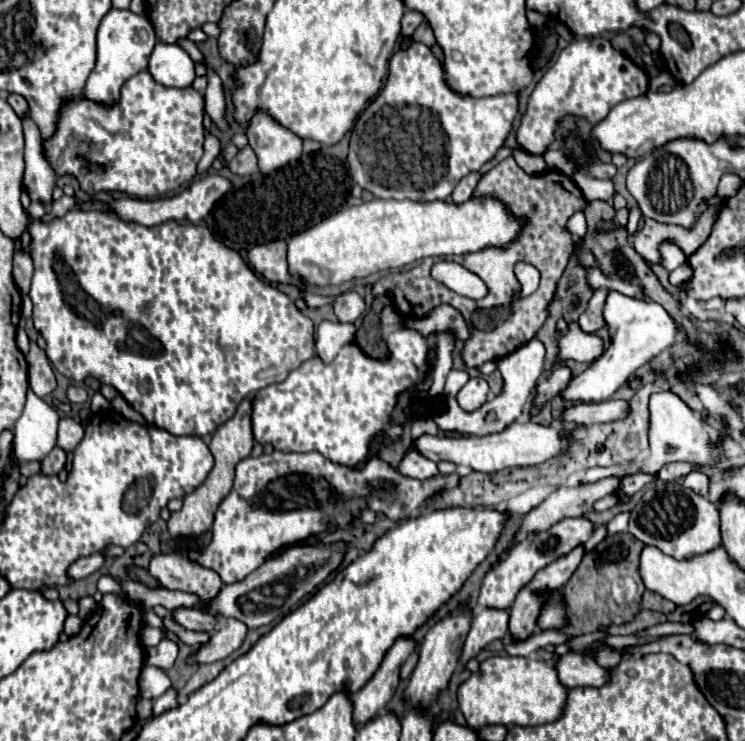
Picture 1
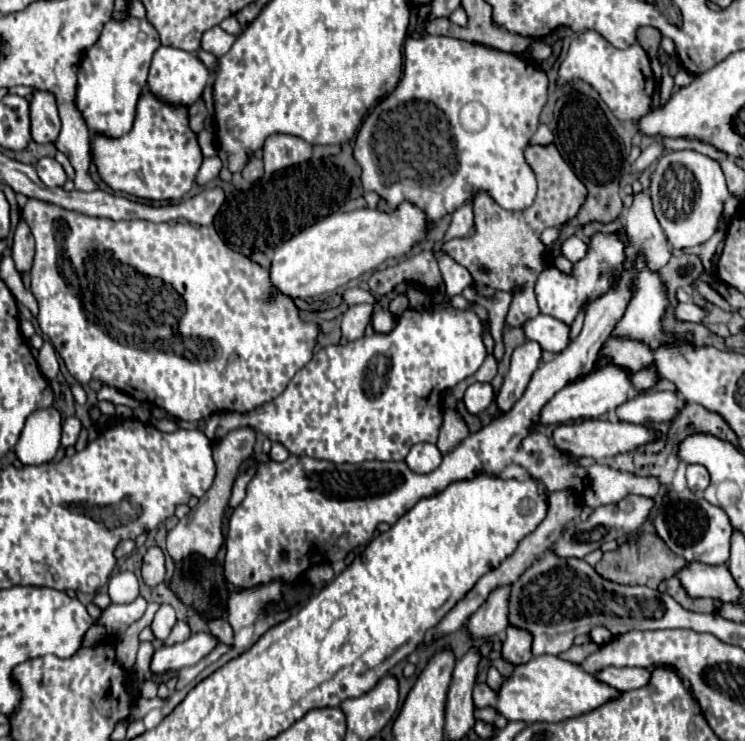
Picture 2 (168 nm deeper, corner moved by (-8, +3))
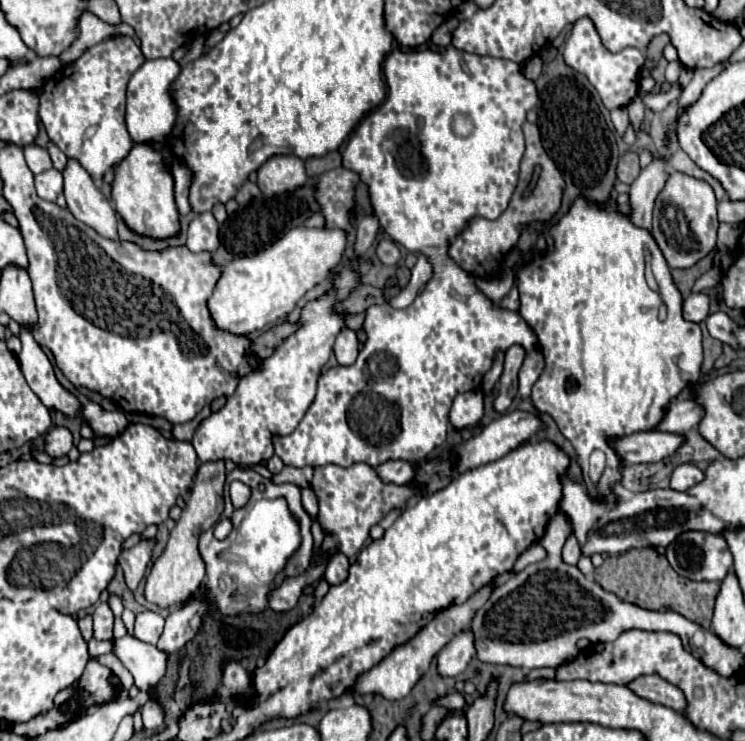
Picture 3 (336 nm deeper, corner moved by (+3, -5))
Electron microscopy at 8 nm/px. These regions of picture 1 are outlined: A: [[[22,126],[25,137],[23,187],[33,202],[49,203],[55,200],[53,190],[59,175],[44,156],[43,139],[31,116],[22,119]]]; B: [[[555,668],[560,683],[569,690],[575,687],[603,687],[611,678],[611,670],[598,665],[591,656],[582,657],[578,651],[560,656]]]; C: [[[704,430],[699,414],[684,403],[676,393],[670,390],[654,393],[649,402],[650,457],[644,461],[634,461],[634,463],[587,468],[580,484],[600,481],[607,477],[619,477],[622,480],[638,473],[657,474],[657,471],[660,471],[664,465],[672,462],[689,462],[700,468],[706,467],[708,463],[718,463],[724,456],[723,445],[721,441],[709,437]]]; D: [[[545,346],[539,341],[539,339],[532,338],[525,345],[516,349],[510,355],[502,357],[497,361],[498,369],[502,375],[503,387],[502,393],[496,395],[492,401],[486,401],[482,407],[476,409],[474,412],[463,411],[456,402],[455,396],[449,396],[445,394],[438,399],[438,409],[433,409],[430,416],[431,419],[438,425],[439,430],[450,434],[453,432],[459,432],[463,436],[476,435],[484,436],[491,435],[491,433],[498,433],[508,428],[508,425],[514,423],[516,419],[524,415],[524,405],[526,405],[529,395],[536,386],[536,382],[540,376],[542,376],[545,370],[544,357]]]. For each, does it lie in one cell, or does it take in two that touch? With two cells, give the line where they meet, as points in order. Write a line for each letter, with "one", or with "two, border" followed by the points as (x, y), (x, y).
A: one
B: one
C: one
D: one

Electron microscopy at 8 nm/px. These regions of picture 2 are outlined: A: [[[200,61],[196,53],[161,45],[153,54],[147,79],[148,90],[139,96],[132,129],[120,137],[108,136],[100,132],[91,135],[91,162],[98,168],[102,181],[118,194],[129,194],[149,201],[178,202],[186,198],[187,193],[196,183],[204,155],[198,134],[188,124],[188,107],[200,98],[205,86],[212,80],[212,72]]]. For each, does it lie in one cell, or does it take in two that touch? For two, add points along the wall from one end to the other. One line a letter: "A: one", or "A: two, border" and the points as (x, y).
A: two, border (148, 90), (163, 101), (187, 107)

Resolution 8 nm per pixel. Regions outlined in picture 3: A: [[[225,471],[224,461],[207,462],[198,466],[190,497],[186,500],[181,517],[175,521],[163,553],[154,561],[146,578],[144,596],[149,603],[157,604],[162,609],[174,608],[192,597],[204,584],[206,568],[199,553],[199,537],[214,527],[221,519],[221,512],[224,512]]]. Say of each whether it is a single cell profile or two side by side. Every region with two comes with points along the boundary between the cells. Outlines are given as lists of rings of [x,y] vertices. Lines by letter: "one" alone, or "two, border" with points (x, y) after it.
A: one

